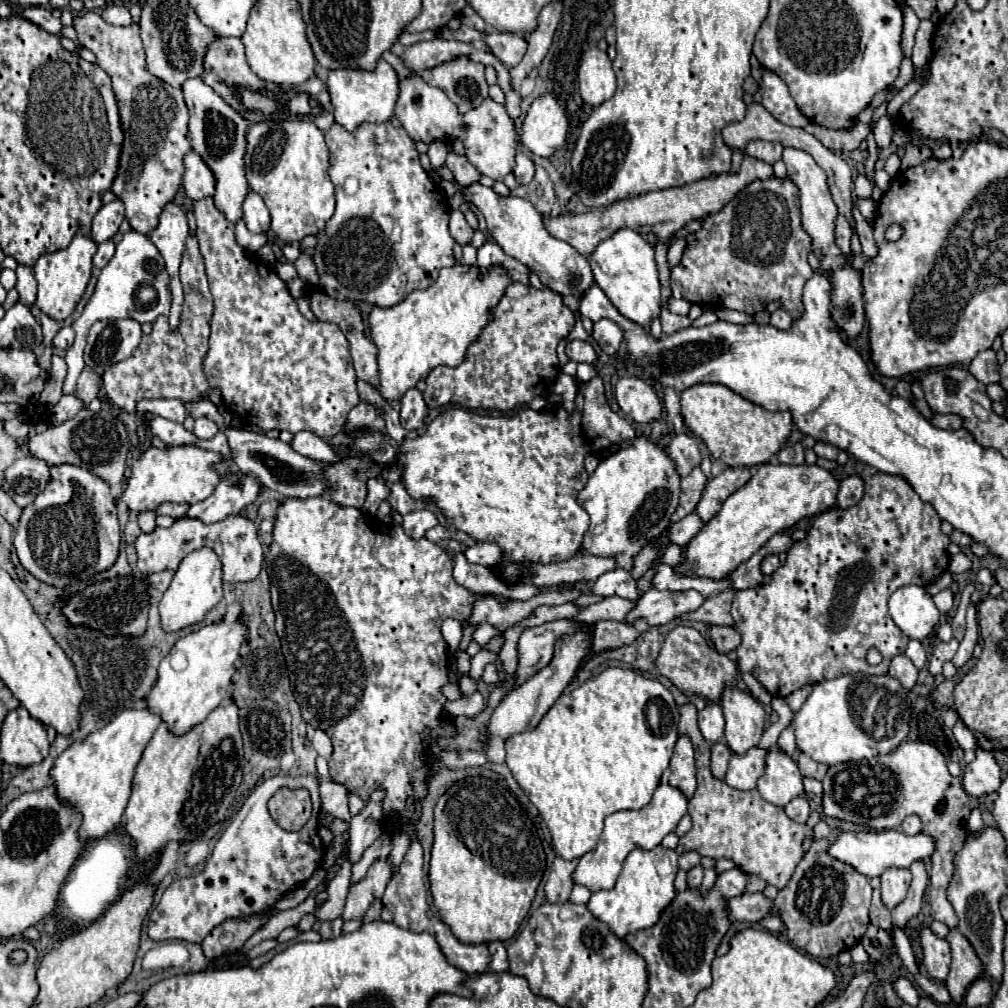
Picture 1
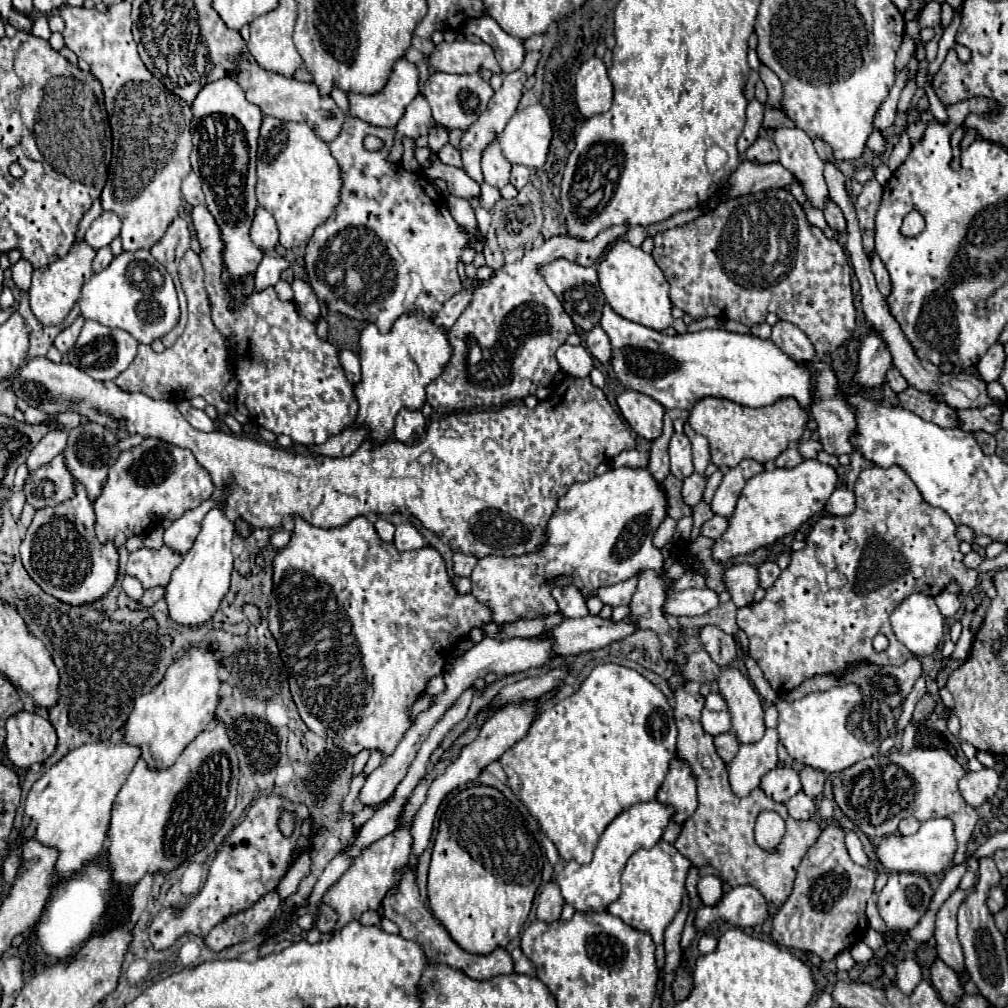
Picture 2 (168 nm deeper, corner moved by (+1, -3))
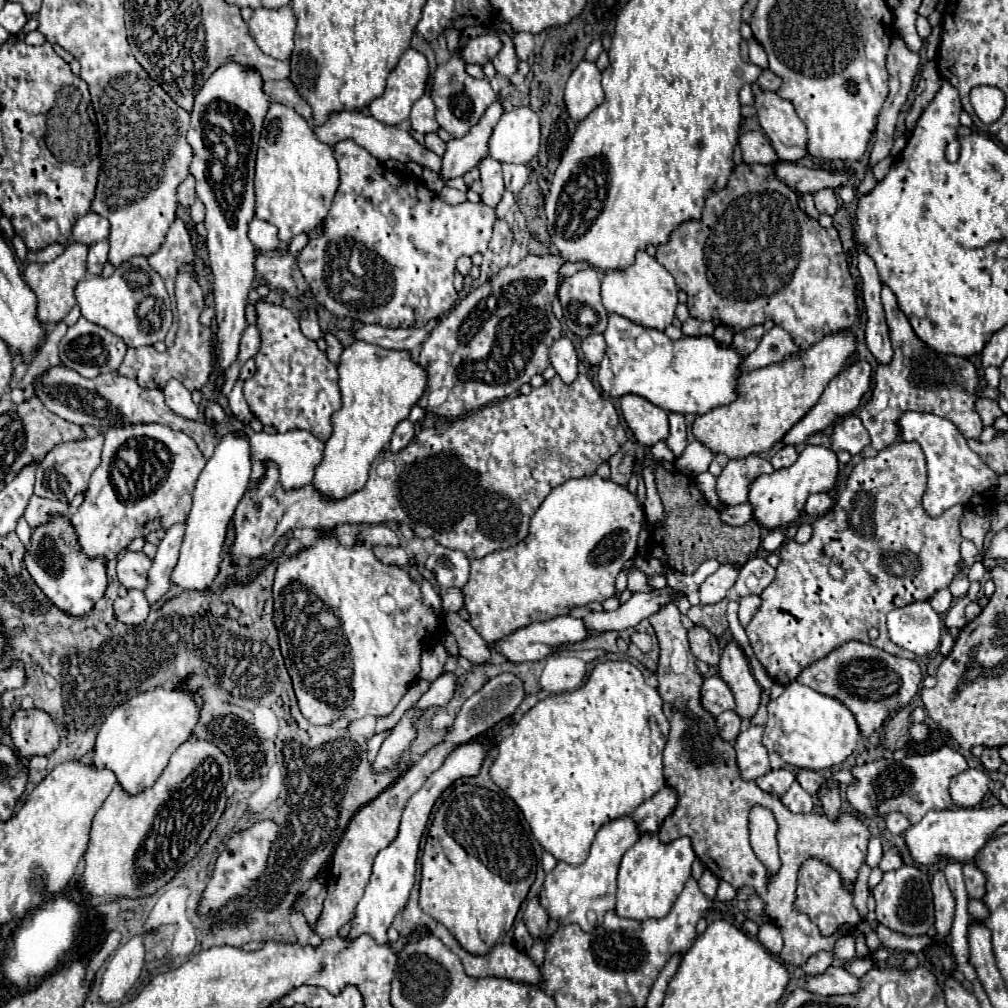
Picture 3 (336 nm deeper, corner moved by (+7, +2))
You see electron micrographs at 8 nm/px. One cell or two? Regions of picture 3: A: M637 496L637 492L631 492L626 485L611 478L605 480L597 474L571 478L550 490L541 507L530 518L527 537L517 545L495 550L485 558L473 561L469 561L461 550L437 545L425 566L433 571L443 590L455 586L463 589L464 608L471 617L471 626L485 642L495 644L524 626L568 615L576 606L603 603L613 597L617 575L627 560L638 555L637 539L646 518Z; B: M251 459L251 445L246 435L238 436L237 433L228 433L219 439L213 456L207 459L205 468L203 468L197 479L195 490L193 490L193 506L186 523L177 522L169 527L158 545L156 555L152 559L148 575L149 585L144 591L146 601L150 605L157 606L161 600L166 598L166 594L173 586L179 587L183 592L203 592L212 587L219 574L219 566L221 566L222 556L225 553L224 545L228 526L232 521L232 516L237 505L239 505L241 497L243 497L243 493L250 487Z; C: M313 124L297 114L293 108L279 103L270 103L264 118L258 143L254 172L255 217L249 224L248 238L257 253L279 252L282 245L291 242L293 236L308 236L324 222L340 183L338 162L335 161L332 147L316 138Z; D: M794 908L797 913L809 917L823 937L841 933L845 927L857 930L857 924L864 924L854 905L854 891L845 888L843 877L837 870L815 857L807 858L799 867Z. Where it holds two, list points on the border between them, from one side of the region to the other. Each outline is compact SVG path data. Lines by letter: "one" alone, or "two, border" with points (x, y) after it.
A: two, border (470, 561), (468, 577), (462, 588)
B: two, border (186, 523), (178, 558), (169, 574), (169, 583), (172, 586)
C: two, border (255, 217), (269, 221), (277, 229), (277, 236), (281, 245)
D: one

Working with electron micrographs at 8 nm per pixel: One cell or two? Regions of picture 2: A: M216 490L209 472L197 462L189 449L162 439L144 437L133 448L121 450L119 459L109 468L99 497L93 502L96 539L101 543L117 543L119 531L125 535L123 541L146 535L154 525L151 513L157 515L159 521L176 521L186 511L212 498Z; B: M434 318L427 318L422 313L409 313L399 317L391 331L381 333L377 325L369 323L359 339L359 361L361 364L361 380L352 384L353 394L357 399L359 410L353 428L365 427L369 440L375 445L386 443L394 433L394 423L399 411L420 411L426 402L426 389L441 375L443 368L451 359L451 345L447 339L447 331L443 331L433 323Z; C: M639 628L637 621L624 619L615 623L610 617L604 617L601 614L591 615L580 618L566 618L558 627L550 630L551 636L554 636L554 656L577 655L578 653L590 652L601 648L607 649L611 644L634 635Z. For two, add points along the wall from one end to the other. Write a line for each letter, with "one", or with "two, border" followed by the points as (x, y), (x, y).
A: one
B: one
C: one

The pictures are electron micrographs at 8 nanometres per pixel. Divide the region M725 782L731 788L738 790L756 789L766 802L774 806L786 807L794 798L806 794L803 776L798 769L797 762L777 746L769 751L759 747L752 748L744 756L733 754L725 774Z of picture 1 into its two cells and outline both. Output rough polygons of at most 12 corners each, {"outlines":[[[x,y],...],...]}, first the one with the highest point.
{"outlines":[[[767,751],[756,791],[781,807],[805,795],[797,762]],[[756,747],[732,755],[725,782],[738,790],[756,789],[767,751]]]}

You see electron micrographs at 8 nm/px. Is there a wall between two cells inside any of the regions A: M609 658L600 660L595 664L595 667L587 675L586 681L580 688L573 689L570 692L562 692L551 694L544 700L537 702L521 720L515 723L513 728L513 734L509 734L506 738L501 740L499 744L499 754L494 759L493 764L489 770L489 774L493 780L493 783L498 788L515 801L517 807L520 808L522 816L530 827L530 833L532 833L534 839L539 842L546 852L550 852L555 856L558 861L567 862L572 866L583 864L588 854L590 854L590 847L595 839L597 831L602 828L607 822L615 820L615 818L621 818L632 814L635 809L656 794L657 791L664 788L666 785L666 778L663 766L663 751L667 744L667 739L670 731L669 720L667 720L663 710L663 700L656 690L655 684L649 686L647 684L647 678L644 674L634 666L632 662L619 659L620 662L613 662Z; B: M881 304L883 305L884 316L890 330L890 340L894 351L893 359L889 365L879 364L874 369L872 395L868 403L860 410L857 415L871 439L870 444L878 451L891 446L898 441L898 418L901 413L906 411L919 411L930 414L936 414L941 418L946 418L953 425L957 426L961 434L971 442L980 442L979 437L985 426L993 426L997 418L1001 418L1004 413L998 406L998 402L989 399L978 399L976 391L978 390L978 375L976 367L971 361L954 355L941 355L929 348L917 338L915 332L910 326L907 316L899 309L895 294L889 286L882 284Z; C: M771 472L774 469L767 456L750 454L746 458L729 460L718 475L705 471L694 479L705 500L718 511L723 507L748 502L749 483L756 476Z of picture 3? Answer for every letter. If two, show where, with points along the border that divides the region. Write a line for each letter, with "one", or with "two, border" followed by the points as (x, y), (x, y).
A: one
B: two, border (977, 398), (973, 406), (984, 427)
C: two, border (716, 475), (716, 496), (724, 506)

